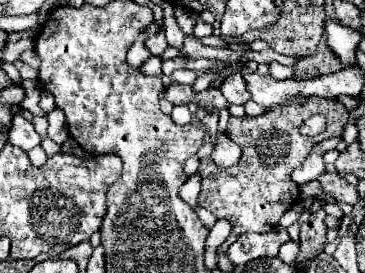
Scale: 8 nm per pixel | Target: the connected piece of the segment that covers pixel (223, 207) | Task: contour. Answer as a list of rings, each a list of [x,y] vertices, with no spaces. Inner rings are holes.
[[[308,98],[302,106],[278,106],[260,116],[230,116],[226,134],[242,148],[242,158],[230,168],[216,166],[212,158],[200,160],[202,190],[198,202],[202,208],[212,212],[216,218],[224,218],[232,224],[232,234],[222,244],[228,248],[244,232],[270,232],[276,228],[282,214],[294,206],[300,190],[292,180],[294,168],[306,160],[310,150],[332,136],[340,136],[348,120],[348,110],[332,98]],[[316,114],[326,116],[326,130],[318,136],[304,136],[300,126]]]

